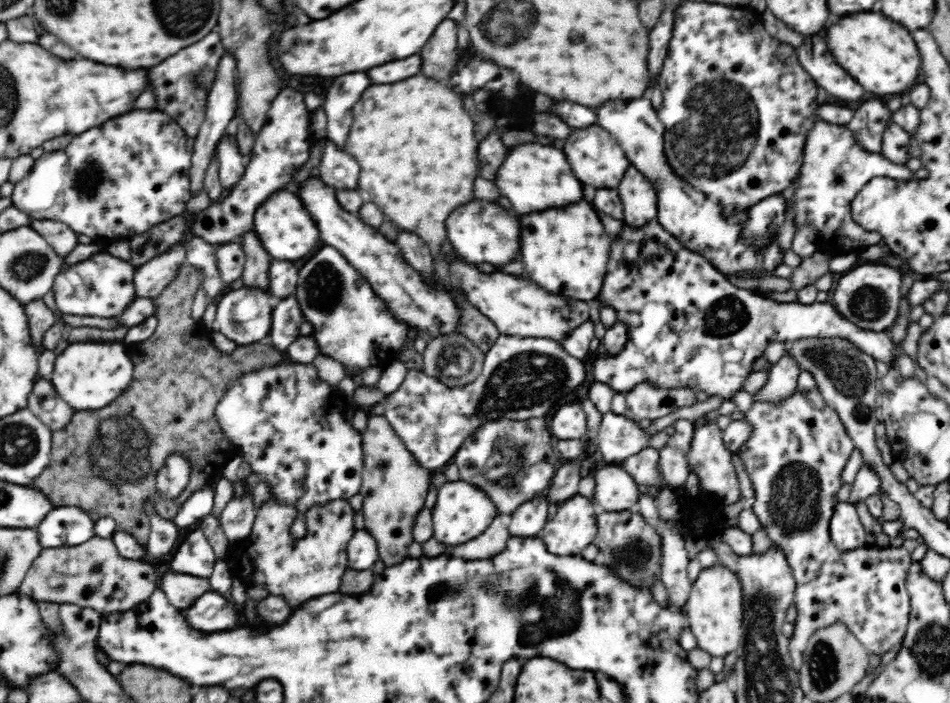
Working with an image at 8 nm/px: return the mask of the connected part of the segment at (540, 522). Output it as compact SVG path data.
M543 495L534 497L532 502L524 502L522 506L518 506L512 514L512 522L508 526L512 536L536 536L544 524L546 524L546 516L548 516L548 501Z

